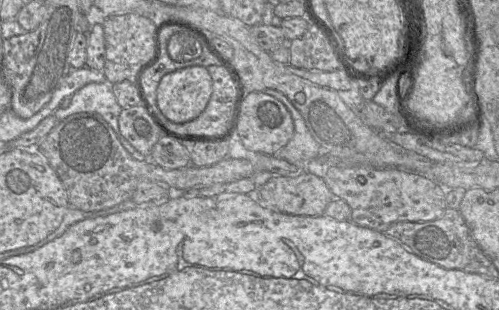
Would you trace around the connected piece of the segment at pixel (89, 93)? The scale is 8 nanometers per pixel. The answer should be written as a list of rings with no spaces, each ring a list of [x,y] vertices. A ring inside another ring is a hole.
[[[107,82],[85,85],[73,94],[69,107],[59,107],[54,111],[53,115],[59,122],[76,113],[96,113],[111,126],[119,142],[133,158],[144,160],[145,157],[120,132],[119,116],[123,108],[117,102],[112,85]]]

